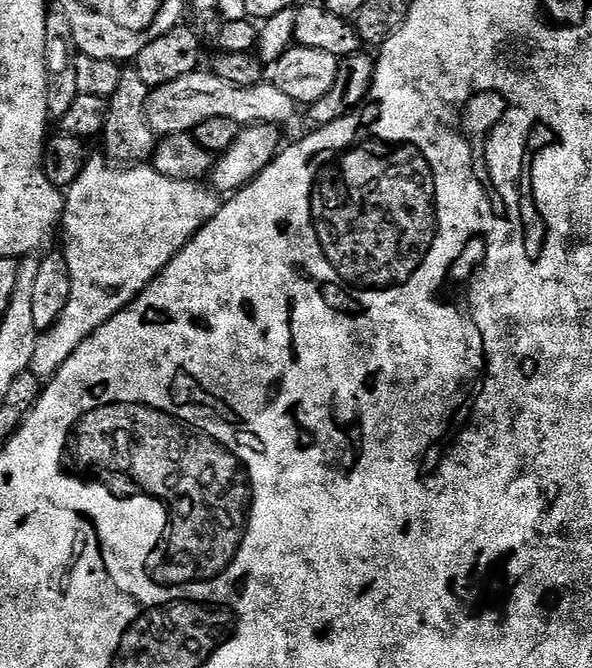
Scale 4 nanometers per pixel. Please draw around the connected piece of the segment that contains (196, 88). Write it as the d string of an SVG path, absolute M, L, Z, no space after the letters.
M197 70L178 78L178 82L166 82L166 86L151 89L148 93L148 124L157 137L192 132L209 118L234 118L242 126L271 124L285 126L296 116L298 105L272 82L261 82L252 88L234 86L226 78L218 78L210 70Z

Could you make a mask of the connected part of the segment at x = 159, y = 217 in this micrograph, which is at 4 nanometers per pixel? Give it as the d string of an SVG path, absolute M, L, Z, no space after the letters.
M93 155L82 174L66 189L62 217L62 251L70 266L70 302L59 322L39 337L30 371L42 382L55 376L66 360L102 325L127 308L144 287L157 279L168 263L218 214L222 200L207 183L175 180L151 166L113 166L103 155Z

